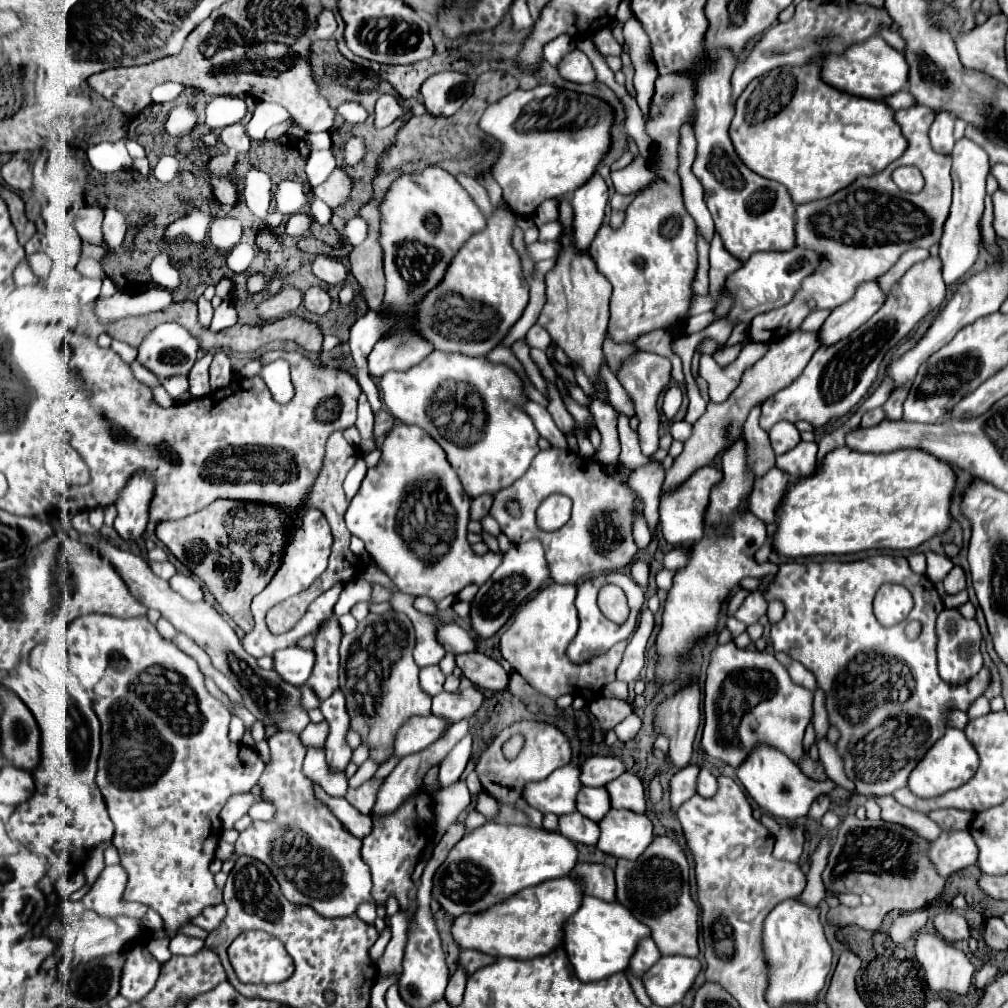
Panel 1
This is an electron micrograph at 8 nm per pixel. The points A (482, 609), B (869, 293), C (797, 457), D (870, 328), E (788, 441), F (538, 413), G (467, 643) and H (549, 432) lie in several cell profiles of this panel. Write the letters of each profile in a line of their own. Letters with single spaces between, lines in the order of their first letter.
A
B
C
D
E
F H
G

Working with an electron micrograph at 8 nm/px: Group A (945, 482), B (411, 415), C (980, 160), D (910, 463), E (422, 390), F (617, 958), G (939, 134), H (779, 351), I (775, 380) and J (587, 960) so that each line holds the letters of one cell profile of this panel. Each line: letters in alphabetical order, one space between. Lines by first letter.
A D
B E
C
F J
G
H I

